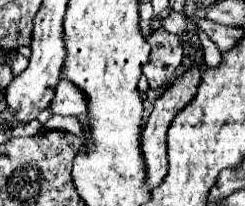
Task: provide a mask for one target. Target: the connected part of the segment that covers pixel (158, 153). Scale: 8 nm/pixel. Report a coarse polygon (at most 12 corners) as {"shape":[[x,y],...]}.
{"shape":[[201,59],[155,99],[141,143],[147,187],[167,175],[167,129],[195,97]]}

